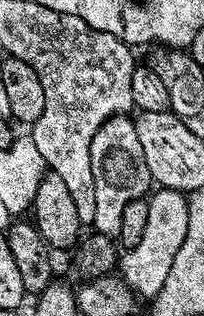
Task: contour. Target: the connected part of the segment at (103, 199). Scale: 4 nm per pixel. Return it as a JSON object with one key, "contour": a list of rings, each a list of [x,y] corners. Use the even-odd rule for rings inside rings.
{"contour":[[[118,113],[101,123],[97,135],[93,135],[91,166],[97,195],[94,232],[118,238],[124,208],[134,200],[146,198],[153,185],[151,172],[145,163],[145,151],[141,151],[141,139],[137,139],[137,127],[128,114]]]}

